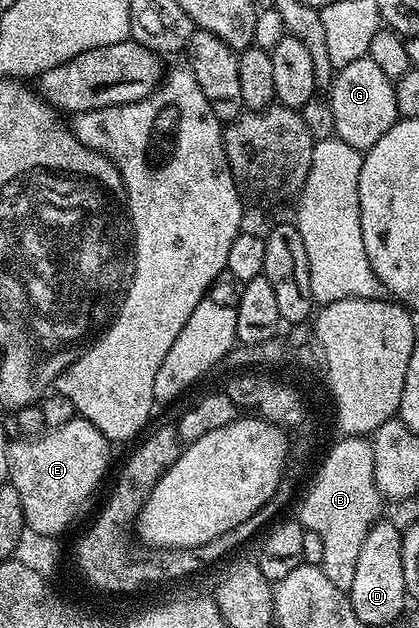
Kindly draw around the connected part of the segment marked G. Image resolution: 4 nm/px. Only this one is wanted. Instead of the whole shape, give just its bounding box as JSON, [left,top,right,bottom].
[329,55,400,151]

